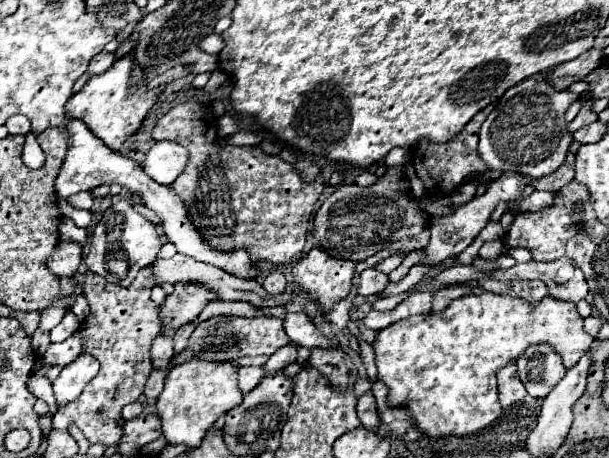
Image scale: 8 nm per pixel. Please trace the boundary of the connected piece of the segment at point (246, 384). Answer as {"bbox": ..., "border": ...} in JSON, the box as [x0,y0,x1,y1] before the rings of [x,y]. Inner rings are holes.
{"bbox":[238,367,264,395],"border":[[[240,367],[238,369],[238,387],[240,387],[240,391],[246,395],[248,391],[252,391],[260,383],[262,377],[264,377],[262,367]]]}

